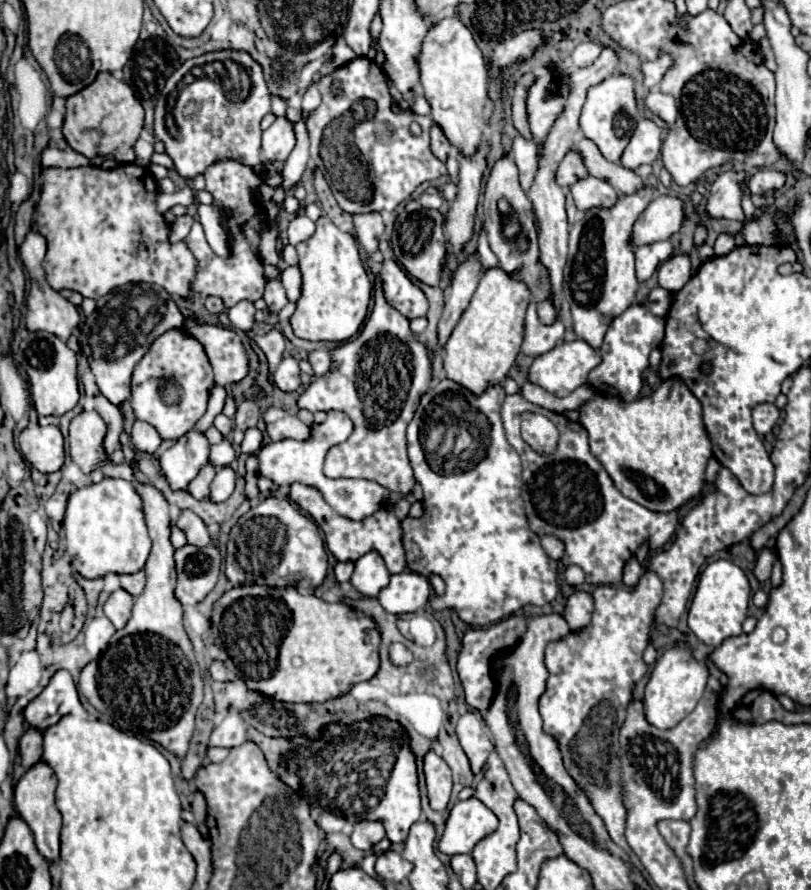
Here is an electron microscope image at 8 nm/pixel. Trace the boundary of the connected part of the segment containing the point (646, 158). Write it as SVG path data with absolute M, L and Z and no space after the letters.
M646 118L638 120L638 126L620 162L624 168L630 168L630 170L638 168L640 164L652 164L660 154L660 146L662 146L662 130L652 120L646 120Z

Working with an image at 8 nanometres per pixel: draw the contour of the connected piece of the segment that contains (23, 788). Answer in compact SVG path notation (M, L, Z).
M38 762L34 768L30 768L14 788L14 806L20 814L20 818L30 826L38 852L48 862L58 862L58 858L60 858L62 816L60 816L58 808L54 806L54 790L56 790L56 776L54 776L52 768L44 762Z

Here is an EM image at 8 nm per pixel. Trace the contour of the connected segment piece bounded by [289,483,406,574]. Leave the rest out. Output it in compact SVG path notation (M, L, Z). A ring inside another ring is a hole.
M292 484L289 500L294 504L298 504L304 512L308 512L316 520L318 528L326 534L324 536L326 546L336 556L336 560L340 560L340 562L356 562L358 558L362 558L368 552L378 552L384 558L386 568L388 568L390 574L400 574L400 572L406 570L406 552L404 552L404 546L402 546L402 524L394 516L392 504L388 504L386 508L380 508L374 516L366 518L364 522L354 522L354 520L346 520L346 518L338 516L326 504L326 500L322 498L322 494L318 490L303 484Z

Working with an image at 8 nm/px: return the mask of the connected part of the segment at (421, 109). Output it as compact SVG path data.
M414 94L414 98L412 98L412 110L416 112L416 114L424 114L424 116L430 116L430 104L428 104L428 100L422 96L422 94Z

